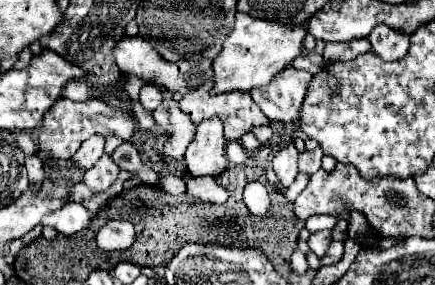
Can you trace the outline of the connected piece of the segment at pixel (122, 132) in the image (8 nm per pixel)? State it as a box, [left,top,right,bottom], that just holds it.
[37,99,135,161]

